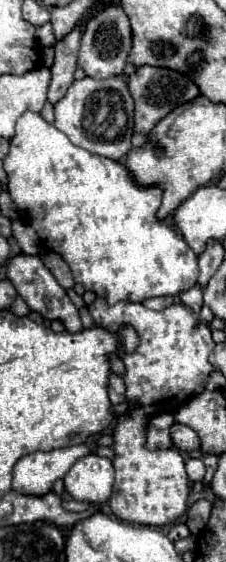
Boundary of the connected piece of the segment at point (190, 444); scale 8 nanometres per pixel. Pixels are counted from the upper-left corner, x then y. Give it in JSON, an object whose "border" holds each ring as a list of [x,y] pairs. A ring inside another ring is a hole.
{"border":[[[175,424],[171,428],[171,436],[173,436],[173,446],[177,446],[181,452],[193,452],[193,450],[201,448],[201,440],[199,440],[197,432],[189,426]]]}

